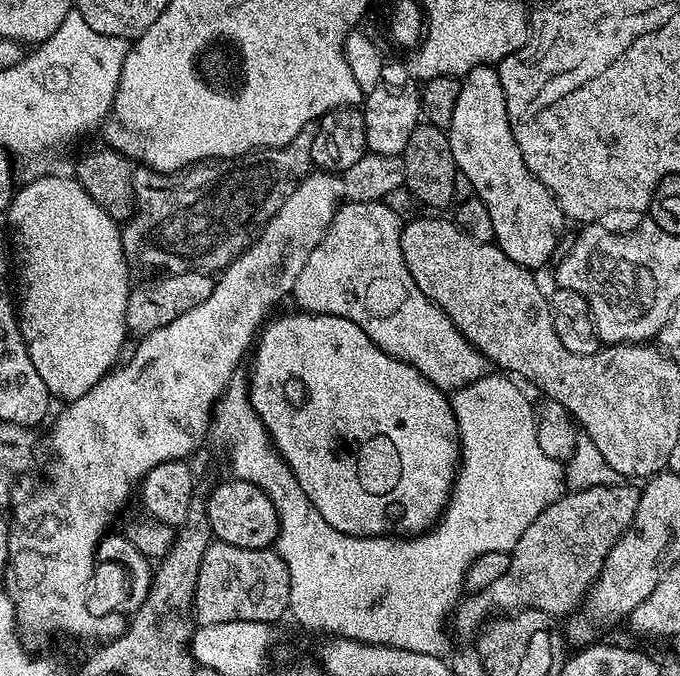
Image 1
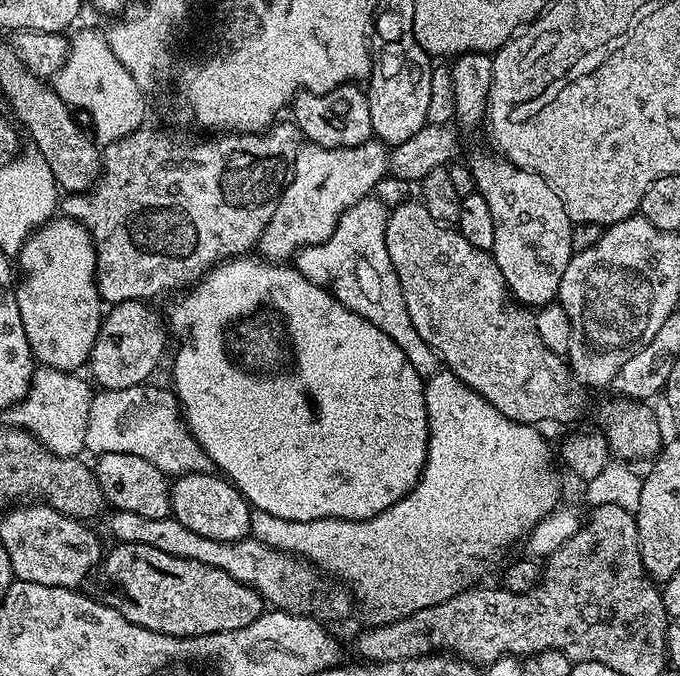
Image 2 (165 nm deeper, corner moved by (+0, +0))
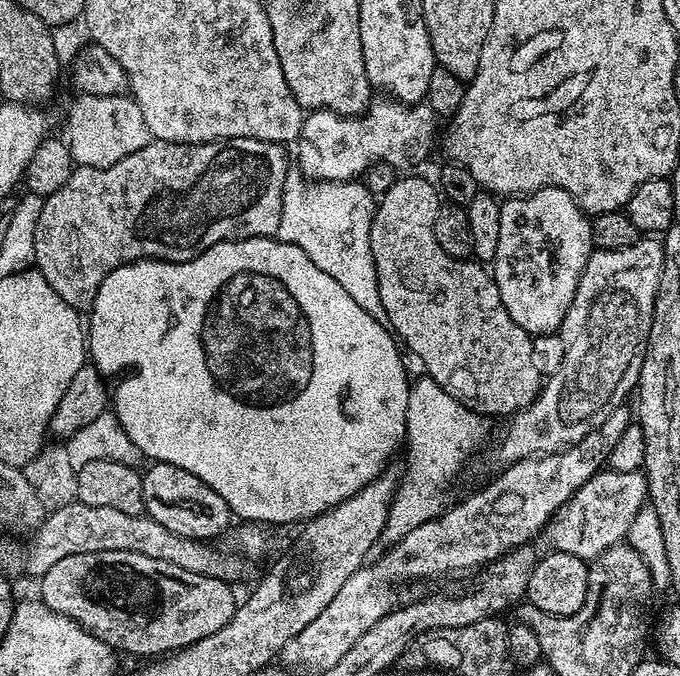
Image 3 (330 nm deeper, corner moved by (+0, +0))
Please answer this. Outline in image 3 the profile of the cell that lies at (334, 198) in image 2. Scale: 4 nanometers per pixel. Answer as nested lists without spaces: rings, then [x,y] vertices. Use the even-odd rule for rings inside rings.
[[[380,98],[375,102],[368,105],[362,116],[339,116],[333,112],[321,112],[319,110],[312,110],[307,113],[304,117],[304,125],[300,131],[298,139],[295,141],[294,147],[296,147],[296,156],[294,152],[294,160],[298,165],[299,171],[303,173],[307,179],[315,182],[317,180],[356,180],[357,178],[363,177],[364,172],[372,164],[389,164],[391,168],[397,170],[412,170],[415,164],[420,164],[428,155],[432,152],[432,143],[436,140],[436,124],[438,124],[438,118],[432,112],[432,109],[428,107],[427,103],[421,102],[419,104],[397,104],[395,100],[391,98]]]

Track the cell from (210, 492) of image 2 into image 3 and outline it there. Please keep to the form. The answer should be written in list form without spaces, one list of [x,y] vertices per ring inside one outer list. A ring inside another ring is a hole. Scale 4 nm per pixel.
[[[152,462],[147,466],[149,468],[143,469],[140,477],[144,511],[154,522],[162,522],[162,526],[166,526],[166,530],[179,536],[189,536],[191,540],[212,542],[215,541],[215,536],[220,536],[227,530],[228,523],[233,523],[234,517],[226,498],[222,498],[222,494],[214,494],[214,490],[210,490],[210,486],[206,486],[206,482],[202,482],[202,478],[190,474],[190,470],[182,470],[182,466],[159,462]]]

